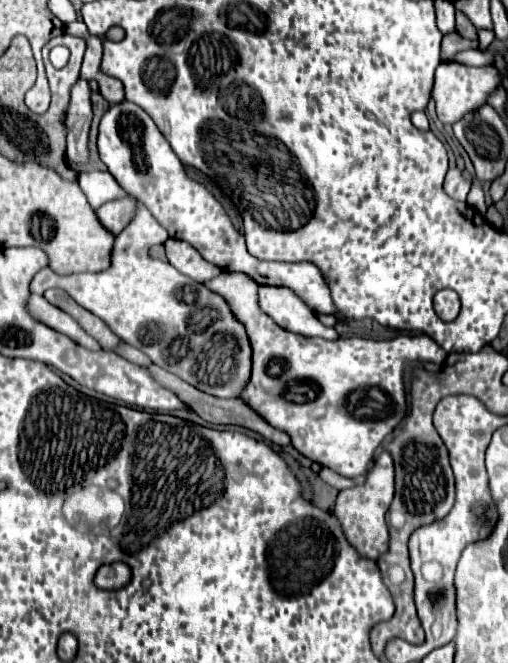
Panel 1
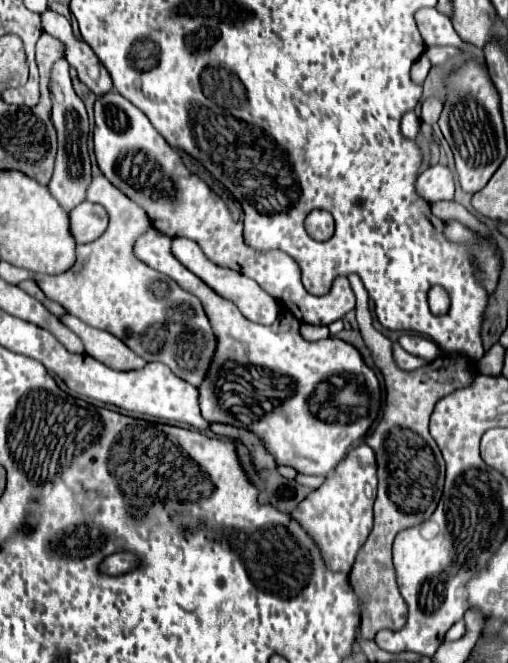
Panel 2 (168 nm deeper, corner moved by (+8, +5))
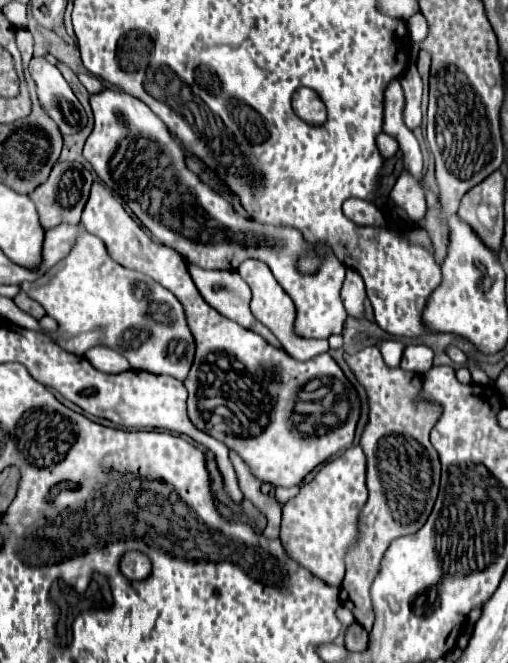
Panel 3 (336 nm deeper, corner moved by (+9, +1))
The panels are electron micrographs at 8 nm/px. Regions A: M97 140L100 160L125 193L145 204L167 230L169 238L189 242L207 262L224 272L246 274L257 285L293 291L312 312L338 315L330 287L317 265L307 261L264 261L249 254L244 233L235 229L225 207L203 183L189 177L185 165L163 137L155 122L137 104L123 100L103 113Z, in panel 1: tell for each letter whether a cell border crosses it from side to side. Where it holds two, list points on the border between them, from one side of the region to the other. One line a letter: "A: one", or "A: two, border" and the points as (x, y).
A: one

